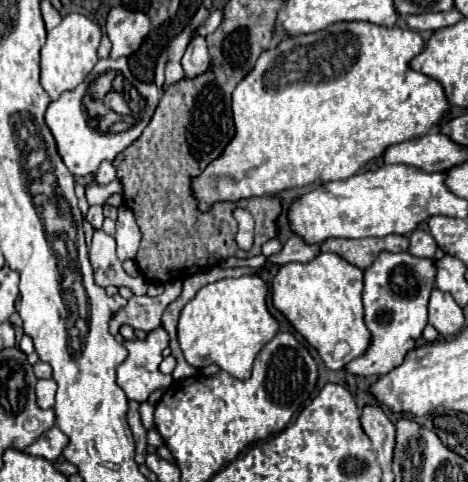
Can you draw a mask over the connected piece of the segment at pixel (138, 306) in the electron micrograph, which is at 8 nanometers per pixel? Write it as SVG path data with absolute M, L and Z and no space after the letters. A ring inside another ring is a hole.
M169 281L165 283L165 291L159 297L131 297L129 303L117 311L117 315L109 321L109 333L117 335L119 327L123 323L131 325L133 329L143 329L145 333L149 329L155 329L161 325L161 315L167 309L169 303L173 303L181 295L181 281Z

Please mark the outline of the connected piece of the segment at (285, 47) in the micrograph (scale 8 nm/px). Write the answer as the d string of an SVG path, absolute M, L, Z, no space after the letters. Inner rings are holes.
M349 21L349 23L329 25L317 33L289 37L289 39L281 41L277 47L261 53L255 69L233 91L233 117L235 117L235 125L237 125L237 135L227 145L225 153L217 161L213 161L213 165L209 165L209 169L205 169L205 173L201 173L201 177L193 179L193 193L199 201L199 209L205 211L215 201L239 201L245 197L277 195L291 187L303 187L303 185L311 185L311 183L327 183L327 181L335 181L335 179L349 179L351 175L361 171L371 159L381 157L387 147L391 147L395 143L403 143L403 141L419 137L419 135L427 135L449 113L449 101L447 101L445 91L439 81L435 81L423 73L417 73L409 67L409 61L415 55L419 55L423 49L425 49L425 41L423 41L421 33L417 33L417 31L399 29L399 27L389 29L389 27L381 27L381 25L367 23L367 21Z

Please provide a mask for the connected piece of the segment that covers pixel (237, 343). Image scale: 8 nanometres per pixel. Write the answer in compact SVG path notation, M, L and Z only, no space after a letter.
M259 275L219 279L199 289L183 307L177 327L187 363L197 369L215 363L235 379L249 379L257 353L279 331L279 321L267 309L267 293L269 289Z

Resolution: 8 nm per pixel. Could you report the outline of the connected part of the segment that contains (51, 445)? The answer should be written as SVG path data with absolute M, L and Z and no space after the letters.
M53 427L47 433L43 433L33 445L29 445L25 451L37 457L45 457L47 461L57 461L63 449L67 447L67 443L69 443L67 435L59 427Z

